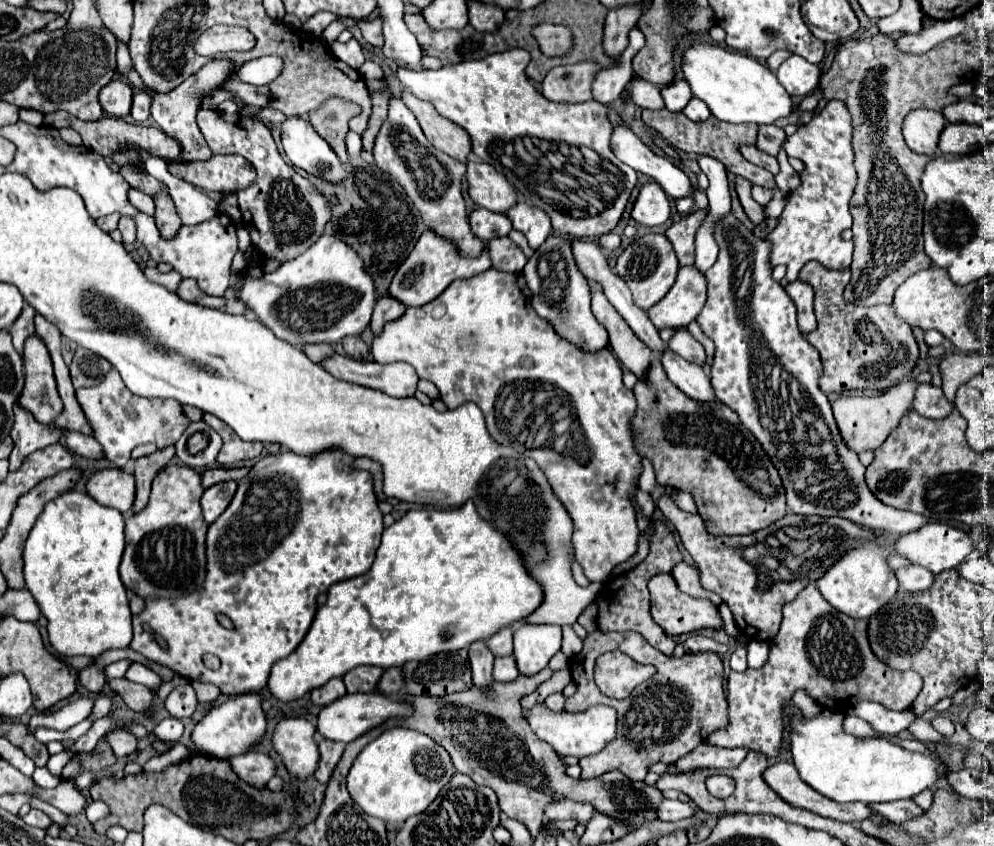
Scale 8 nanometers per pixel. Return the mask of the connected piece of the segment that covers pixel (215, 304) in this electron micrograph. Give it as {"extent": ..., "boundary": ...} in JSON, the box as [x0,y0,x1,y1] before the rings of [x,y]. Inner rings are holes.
{"extent":[178,280,226,308],"boundary":[[[182,280],[180,288],[178,288],[178,296],[186,302],[196,302],[196,304],[202,304],[202,306],[208,306],[208,308],[224,308],[226,306],[224,296],[214,298],[210,294],[204,294],[194,280]]]}

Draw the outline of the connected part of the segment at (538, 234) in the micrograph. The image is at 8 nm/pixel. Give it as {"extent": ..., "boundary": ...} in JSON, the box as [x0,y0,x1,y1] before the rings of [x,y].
{"extent":[506,202,552,250],"boundary":[[[516,202],[506,212],[506,216],[512,220],[514,228],[526,236],[532,250],[536,250],[548,238],[548,234],[552,230],[552,224],[550,224],[550,218],[546,216],[546,212],[542,212],[540,208],[532,206],[532,204],[526,204],[526,202]]]}

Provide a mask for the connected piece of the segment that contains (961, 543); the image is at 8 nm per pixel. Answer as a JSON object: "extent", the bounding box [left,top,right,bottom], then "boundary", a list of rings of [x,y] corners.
{"extent":[894,522,974,574],"boundary":[[[928,522],[928,524],[924,524],[922,528],[918,528],[914,532],[898,536],[898,540],[894,544],[894,552],[898,556],[906,558],[910,564],[924,566],[932,574],[938,574],[942,570],[958,568],[958,564],[964,562],[966,556],[972,550],[974,550],[974,542],[972,542],[972,538],[966,532],[962,532],[958,528],[952,528],[948,524],[942,524],[942,522]]]}

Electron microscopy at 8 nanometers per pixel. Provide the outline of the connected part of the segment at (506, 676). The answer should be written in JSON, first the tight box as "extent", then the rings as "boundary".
{"extent":[494,656,518,682],"boundary":[[[512,656],[506,658],[494,658],[494,680],[498,682],[512,682],[518,676],[516,662]]]}

